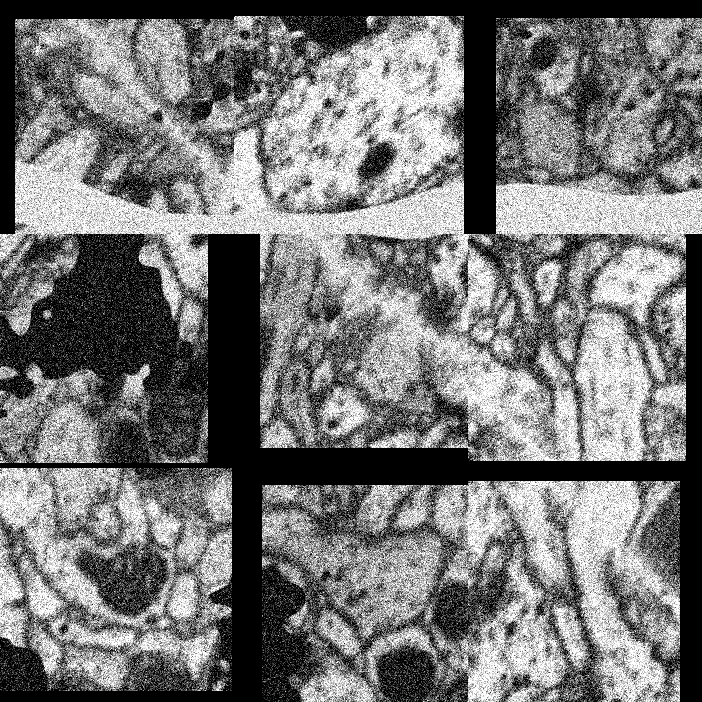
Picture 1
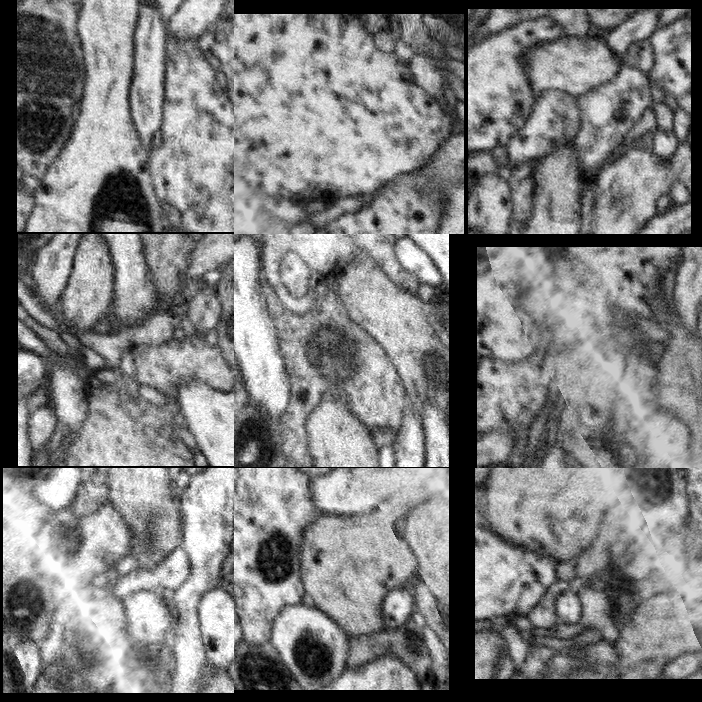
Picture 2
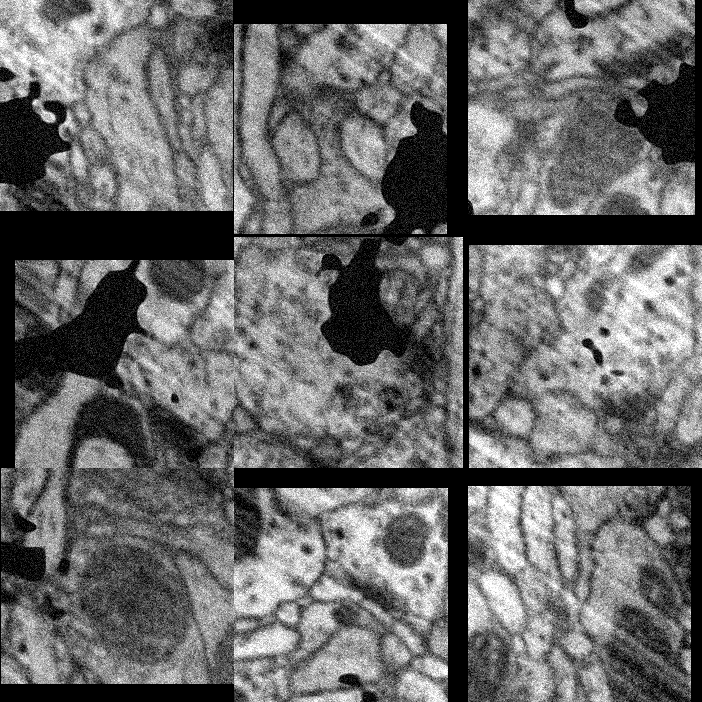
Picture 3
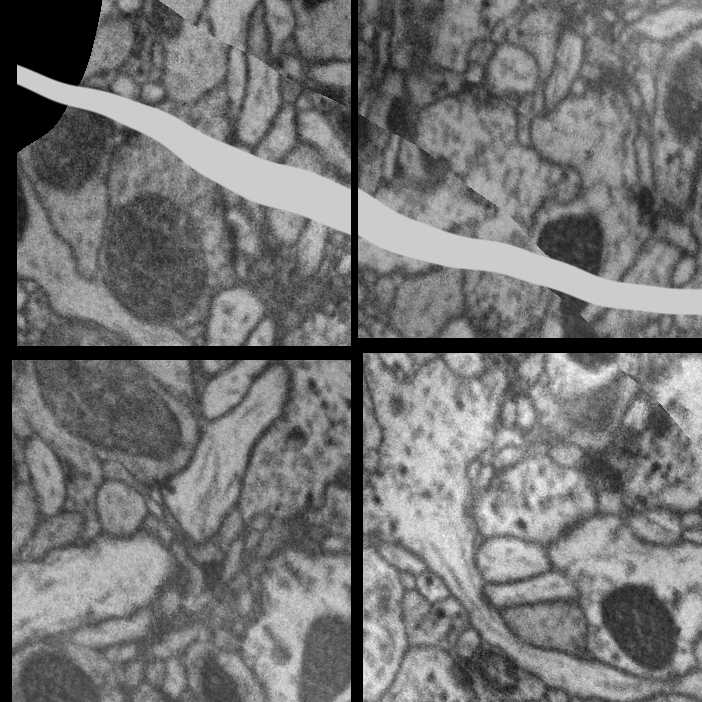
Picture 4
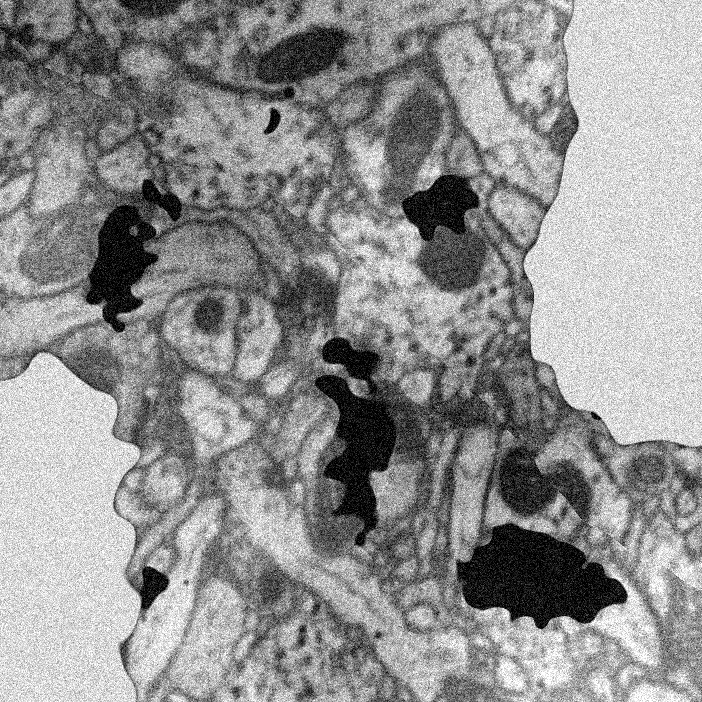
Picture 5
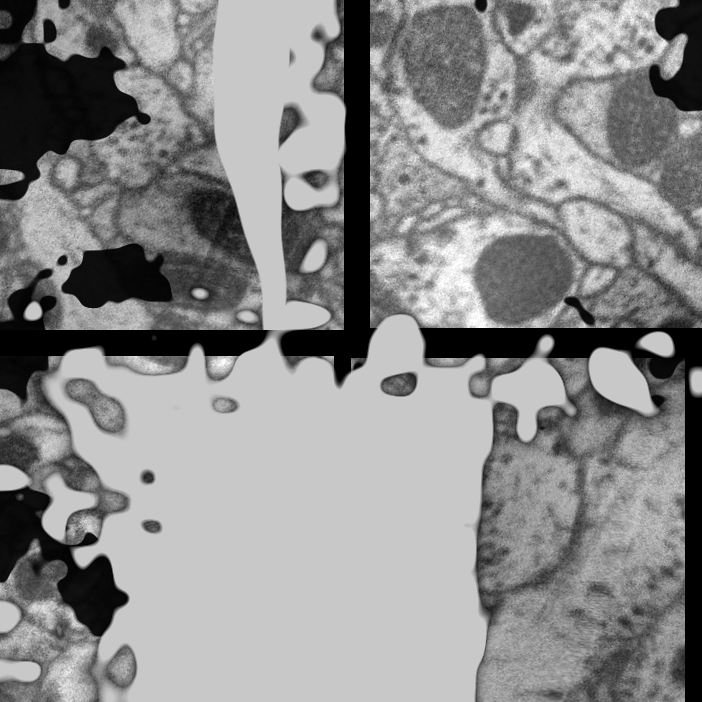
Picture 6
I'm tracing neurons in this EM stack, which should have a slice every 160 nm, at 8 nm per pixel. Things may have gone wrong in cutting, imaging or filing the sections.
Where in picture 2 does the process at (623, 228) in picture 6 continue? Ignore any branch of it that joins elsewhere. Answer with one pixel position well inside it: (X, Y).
(573, 66)

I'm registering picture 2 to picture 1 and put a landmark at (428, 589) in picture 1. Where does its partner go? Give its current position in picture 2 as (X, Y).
(290, 563)

